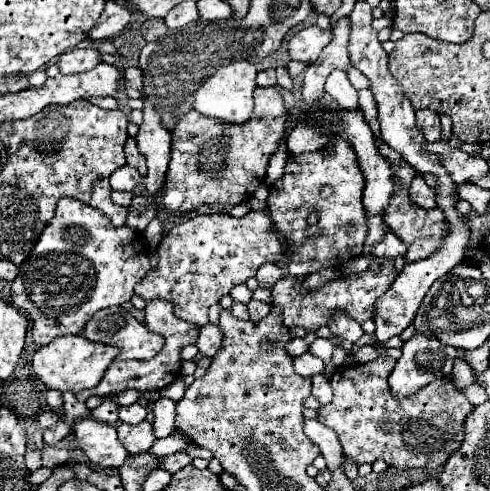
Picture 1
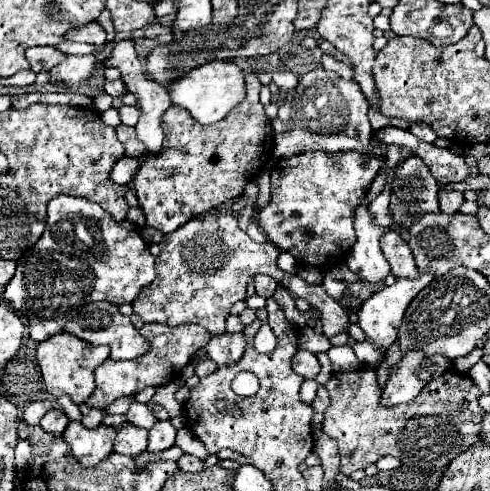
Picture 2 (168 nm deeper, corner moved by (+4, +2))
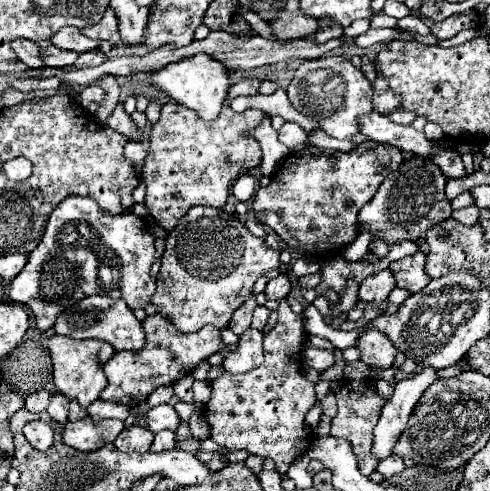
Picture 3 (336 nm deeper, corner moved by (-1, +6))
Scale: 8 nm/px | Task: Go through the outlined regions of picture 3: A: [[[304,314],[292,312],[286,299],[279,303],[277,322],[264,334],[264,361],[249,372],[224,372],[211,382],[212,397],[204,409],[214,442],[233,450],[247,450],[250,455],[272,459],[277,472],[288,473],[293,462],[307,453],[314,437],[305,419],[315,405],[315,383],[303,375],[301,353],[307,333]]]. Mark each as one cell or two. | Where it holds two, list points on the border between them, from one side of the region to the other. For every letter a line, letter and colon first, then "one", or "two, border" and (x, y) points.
A: one

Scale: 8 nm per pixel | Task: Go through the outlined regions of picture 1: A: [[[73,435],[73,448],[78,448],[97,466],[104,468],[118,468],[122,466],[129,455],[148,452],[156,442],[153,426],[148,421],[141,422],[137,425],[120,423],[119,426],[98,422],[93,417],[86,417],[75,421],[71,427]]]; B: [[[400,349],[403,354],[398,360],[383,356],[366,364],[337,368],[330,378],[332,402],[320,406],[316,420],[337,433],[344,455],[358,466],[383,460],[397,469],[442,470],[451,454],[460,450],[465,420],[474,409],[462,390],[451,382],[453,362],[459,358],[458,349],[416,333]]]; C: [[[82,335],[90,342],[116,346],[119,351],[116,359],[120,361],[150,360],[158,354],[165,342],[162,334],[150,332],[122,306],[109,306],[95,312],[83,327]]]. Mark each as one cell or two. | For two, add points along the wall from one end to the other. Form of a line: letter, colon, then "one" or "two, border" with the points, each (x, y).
A: two, border (116, 426), (118, 441), (130, 454)
B: two, border (397, 360), (387, 379), (388, 389), (393, 396), (409, 396), (436, 377), (449, 377)
C: one

